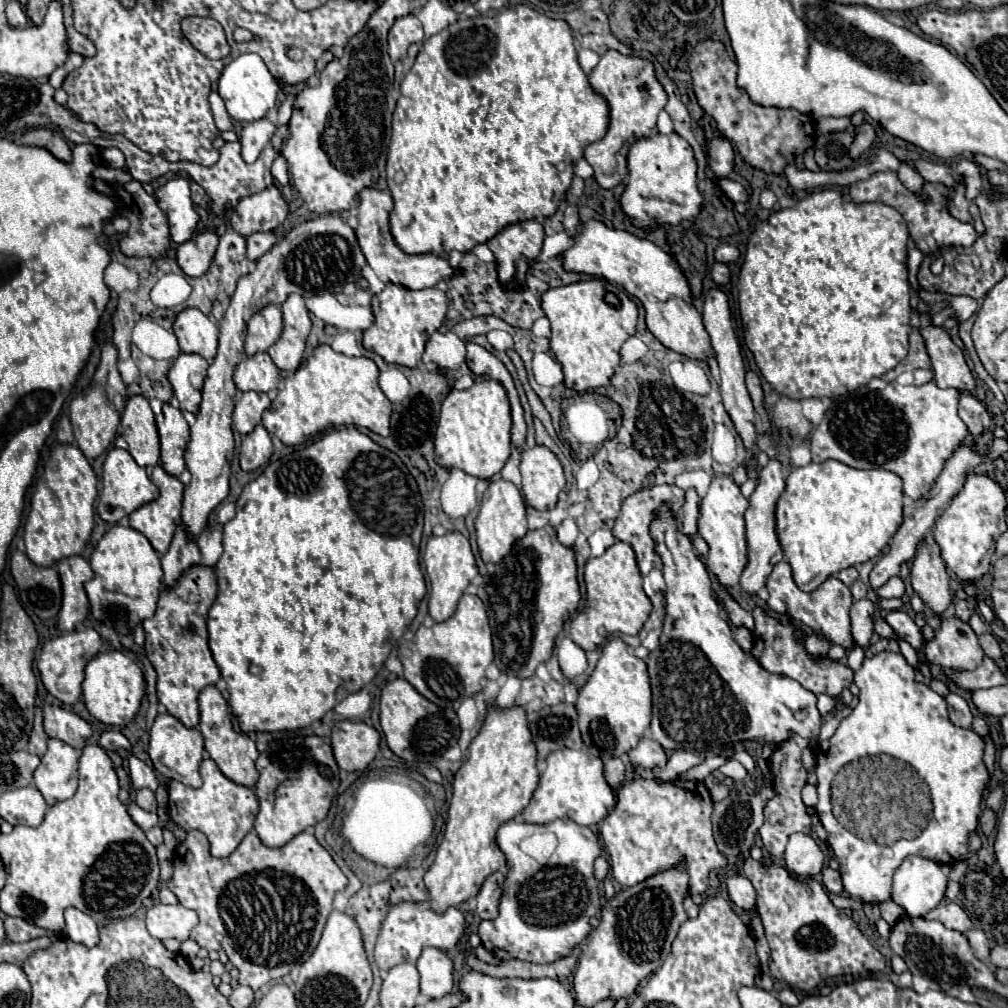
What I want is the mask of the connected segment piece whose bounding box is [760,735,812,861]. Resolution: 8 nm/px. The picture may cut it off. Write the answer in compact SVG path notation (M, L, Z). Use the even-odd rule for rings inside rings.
M792 735L788 741L784 741L770 757L770 771L774 775L774 797L768 801L764 815L766 821L760 829L760 837L762 843L766 847L766 851L770 853L770 857L774 861L780 861L788 843L788 837L792 833L806 833L812 835L812 823L810 823L810 815L806 813L806 805L800 797L800 791L806 783L806 767L802 765L802 751L806 747L812 747L810 739L804 739L800 735Z

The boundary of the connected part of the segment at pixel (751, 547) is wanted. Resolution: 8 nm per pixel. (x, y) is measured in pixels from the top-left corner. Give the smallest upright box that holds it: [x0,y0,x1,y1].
[740,459,784,593]

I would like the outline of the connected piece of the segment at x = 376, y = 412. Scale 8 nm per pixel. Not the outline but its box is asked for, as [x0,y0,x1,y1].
[262,345,392,445]

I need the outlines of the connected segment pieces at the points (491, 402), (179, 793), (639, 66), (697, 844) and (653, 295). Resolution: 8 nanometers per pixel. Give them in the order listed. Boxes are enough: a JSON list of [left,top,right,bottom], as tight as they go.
[[436,379,510,479],[168,757,258,857],[584,49,668,189],[600,779,728,893],[562,221,712,359]]

